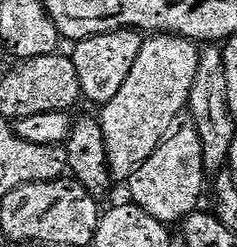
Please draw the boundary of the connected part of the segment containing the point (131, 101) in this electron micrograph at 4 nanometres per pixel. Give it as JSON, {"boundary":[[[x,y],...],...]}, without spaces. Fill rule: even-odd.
{"boundary":[[[151,34],[144,39],[141,46],[141,54],[137,54],[137,62],[133,62],[133,70],[129,70],[129,78],[125,78],[125,86],[121,86],[121,90],[117,94],[117,98],[113,98],[107,104],[102,105],[101,112],[103,112],[103,124],[101,120],[101,131],[104,138],[107,140],[107,156],[111,159],[111,174],[116,181],[126,181],[128,178],[134,176],[136,168],[140,164],[144,164],[154,154],[164,140],[171,135],[173,129],[176,127],[179,115],[184,114],[185,109],[190,102],[190,92],[193,90],[194,79],[197,78],[197,70],[199,69],[199,58],[201,55],[201,48],[194,40],[186,40],[184,36],[173,36],[170,34]]]}

